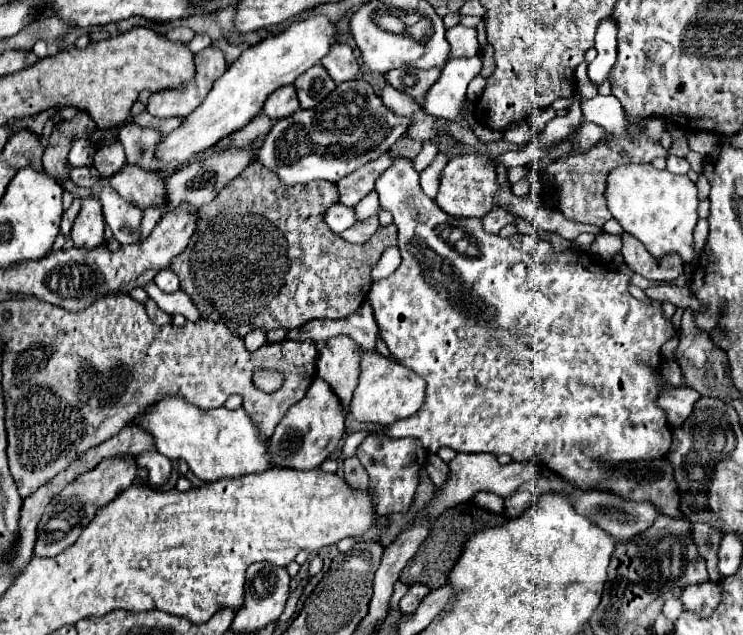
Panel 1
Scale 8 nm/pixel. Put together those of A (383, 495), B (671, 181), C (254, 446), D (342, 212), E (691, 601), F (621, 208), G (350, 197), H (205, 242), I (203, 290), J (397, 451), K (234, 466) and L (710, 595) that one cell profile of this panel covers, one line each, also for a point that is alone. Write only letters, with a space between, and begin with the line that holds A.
A J
B F
C K
D
E L
G
H I

